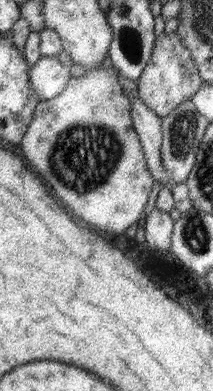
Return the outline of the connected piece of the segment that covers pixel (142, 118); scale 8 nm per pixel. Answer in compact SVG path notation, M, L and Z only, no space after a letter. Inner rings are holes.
M132 98L131 115L135 118L135 127L139 132L139 139L146 153L147 164L150 166L151 175L160 181L163 187L173 186L172 179L162 166L161 143L163 140L161 117L150 110L142 98Z

